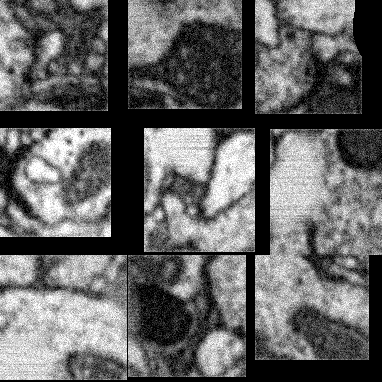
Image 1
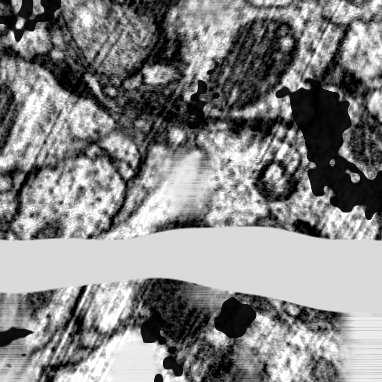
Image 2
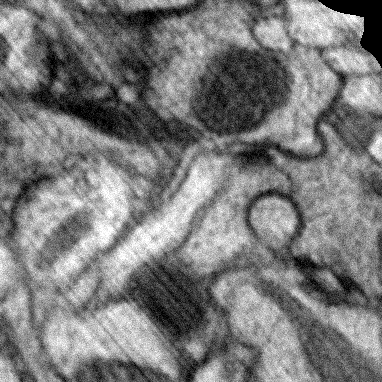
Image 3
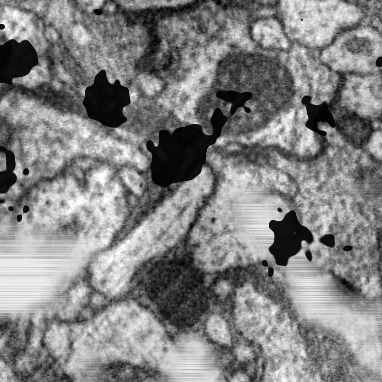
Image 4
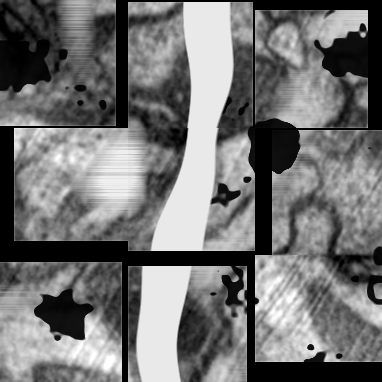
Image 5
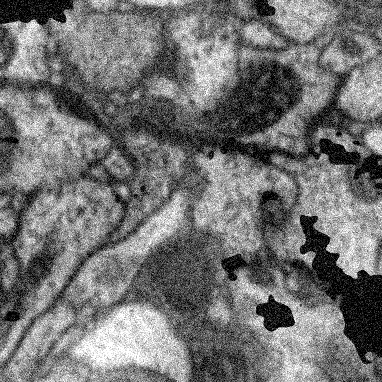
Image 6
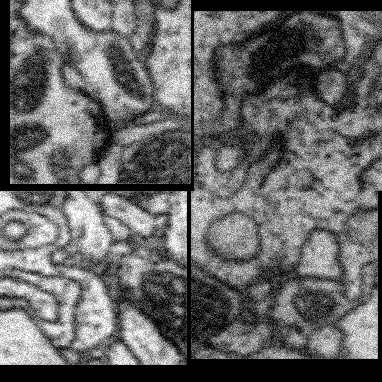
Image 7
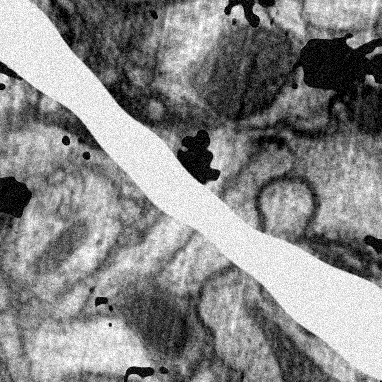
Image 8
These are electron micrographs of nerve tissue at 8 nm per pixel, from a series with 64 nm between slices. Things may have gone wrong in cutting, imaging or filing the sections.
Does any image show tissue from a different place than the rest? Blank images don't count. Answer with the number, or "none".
7

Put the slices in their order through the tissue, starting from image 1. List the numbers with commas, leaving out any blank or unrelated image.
1, 5, 8, 3, 4, 2, 6

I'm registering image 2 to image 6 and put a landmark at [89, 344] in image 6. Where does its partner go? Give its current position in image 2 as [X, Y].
[87, 377]

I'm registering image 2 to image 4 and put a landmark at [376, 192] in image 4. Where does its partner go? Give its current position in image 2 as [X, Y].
[378, 157]

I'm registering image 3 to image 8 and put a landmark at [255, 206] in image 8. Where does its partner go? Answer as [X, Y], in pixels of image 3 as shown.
[245, 220]

